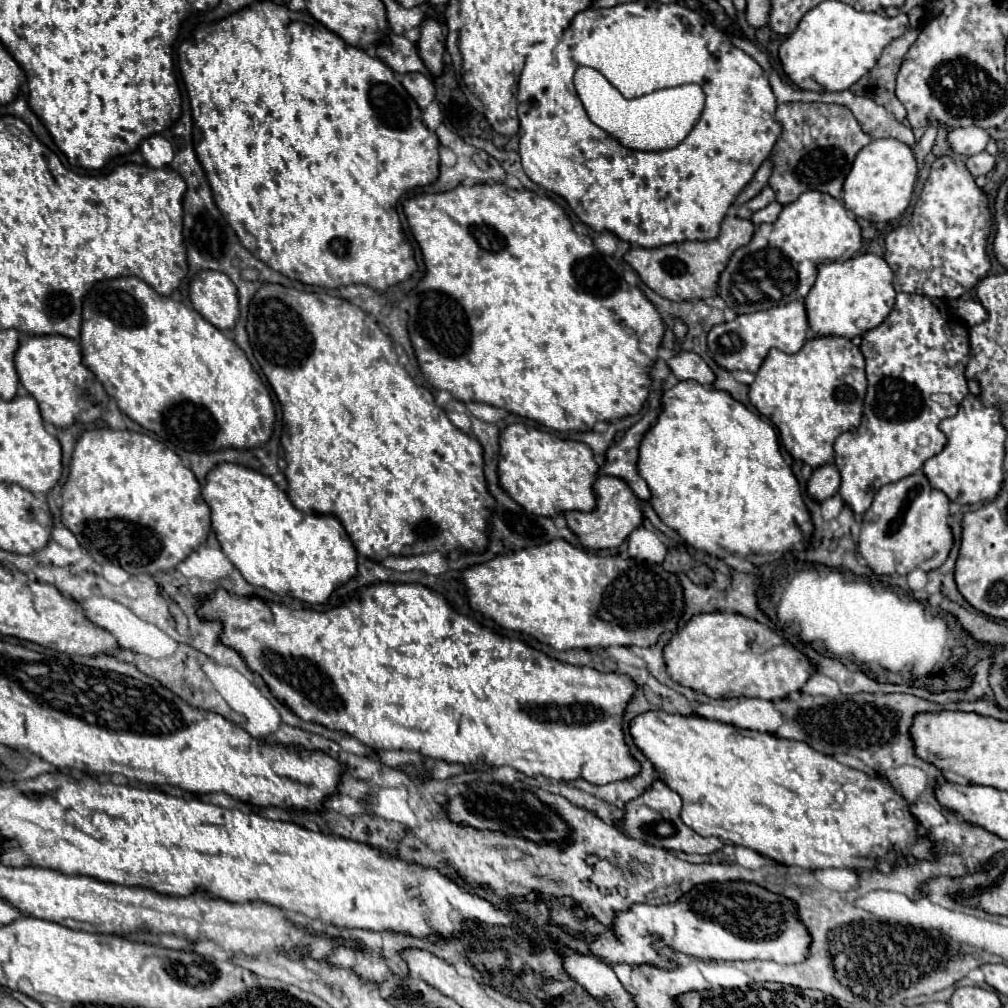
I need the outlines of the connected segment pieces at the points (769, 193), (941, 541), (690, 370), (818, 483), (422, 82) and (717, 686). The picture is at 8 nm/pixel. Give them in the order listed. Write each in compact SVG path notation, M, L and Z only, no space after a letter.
M766 186L754 200L750 200L744 206L752 213L756 212L756 210L762 210L762 208L766 208L770 202L774 202L774 190L770 188L770 186Z
M914 472L908 478L882 486L868 512L858 540L858 552L874 574L902 574L906 576L914 568L924 572L940 568L954 544L952 530L948 526L950 500L944 492L930 486L924 472Z
M678 352L668 360L668 366L678 380L694 380L704 386L712 386L716 380L712 368L694 352Z
M824 464L818 466L812 472L812 478L808 480L808 494L816 498L818 502L834 496L840 488L840 472L836 464Z
M404 74L402 86L408 90L408 94L416 100L420 110L424 110L434 100L434 84L424 74Z
M728 612L694 616L666 646L664 660L674 682L690 686L710 698L754 696L762 700L782 700L788 698L790 692L800 692L816 672L816 664L810 662L808 656L766 624Z

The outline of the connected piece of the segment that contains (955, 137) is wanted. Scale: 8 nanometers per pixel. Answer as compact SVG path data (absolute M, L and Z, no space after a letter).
M978 126L968 128L956 128L948 134L948 142L954 152L964 156L974 156L986 148L986 144L992 140L990 132Z

